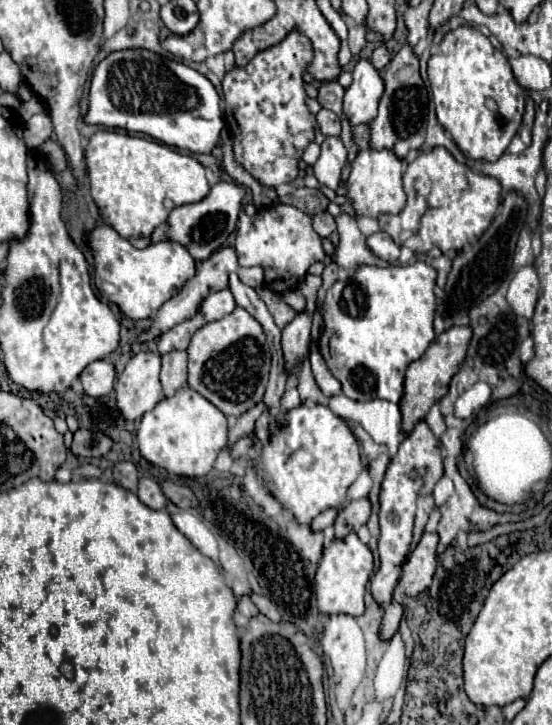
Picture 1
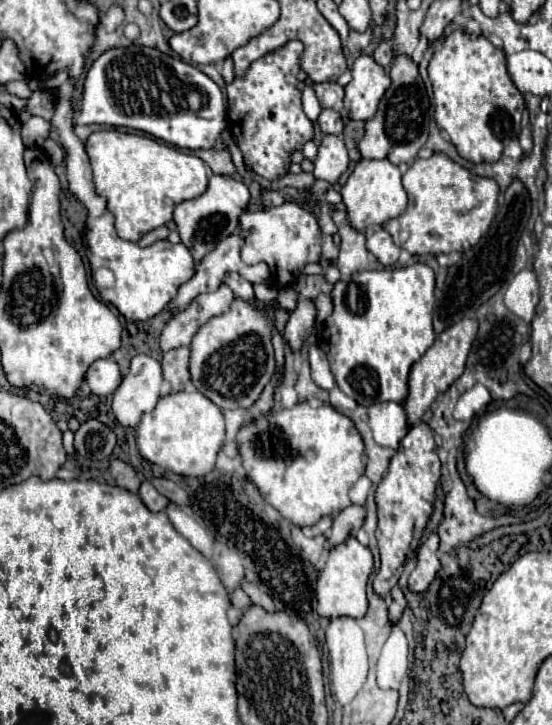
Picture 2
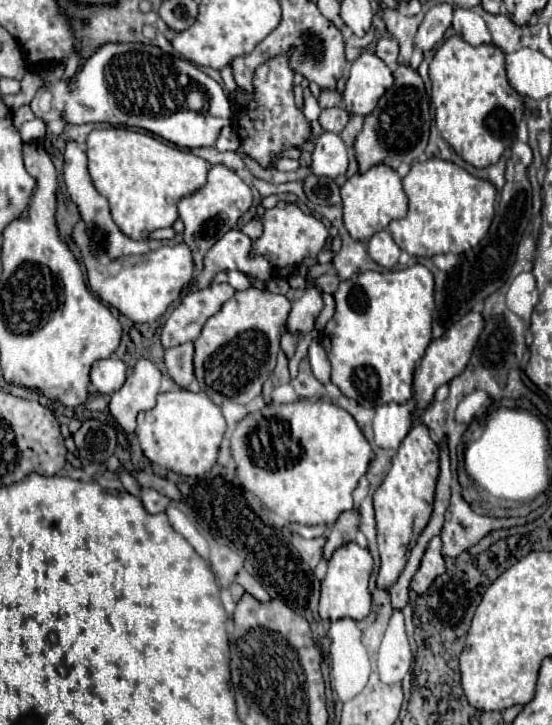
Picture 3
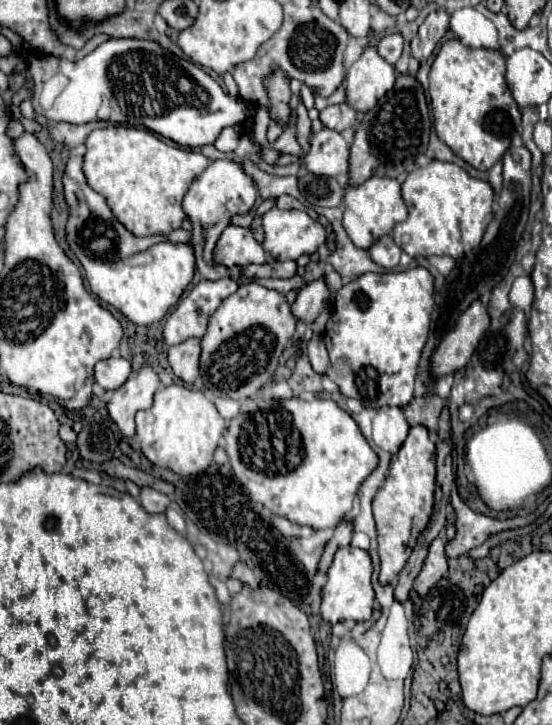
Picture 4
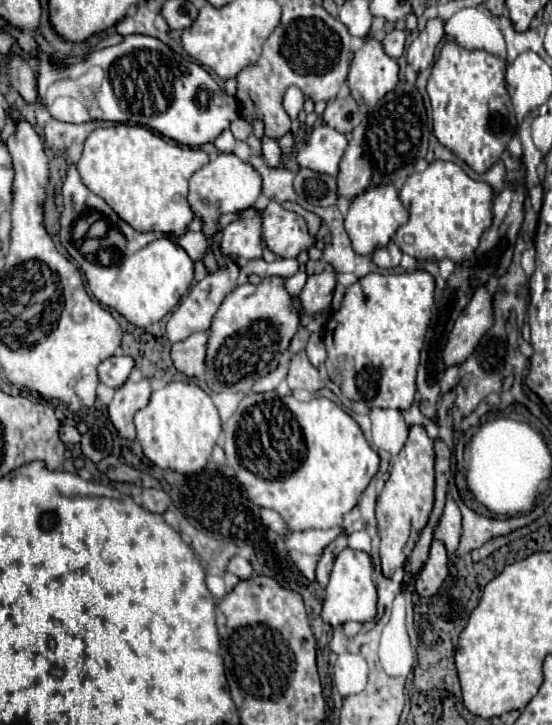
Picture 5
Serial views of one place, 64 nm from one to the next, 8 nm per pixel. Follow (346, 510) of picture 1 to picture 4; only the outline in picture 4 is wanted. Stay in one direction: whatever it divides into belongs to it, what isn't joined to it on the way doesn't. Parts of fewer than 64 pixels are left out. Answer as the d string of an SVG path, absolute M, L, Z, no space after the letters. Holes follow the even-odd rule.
M342 520L336 528L334 528L334 536L330 538L330 542L324 546L324 554L322 554L322 560L320 560L320 570L328 570L330 564L332 564L332 558L336 554L338 548L342 546L348 546L350 544L350 538L352 538L352 522L346 522Z

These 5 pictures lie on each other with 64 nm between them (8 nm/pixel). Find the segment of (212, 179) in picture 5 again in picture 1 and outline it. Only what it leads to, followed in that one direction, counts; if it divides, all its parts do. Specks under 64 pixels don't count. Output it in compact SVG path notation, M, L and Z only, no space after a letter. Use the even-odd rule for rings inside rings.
M216 182L210 188L210 194L196 202L196 204L186 204L186 206L178 206L170 212L168 218L168 240L174 240L182 246L188 248L188 252L192 254L192 258L196 260L206 260L210 254L214 254L216 250L220 250L222 246L226 246L236 230L236 220L238 220L238 212L242 206L242 198L244 198L244 190L234 184L234 182Z

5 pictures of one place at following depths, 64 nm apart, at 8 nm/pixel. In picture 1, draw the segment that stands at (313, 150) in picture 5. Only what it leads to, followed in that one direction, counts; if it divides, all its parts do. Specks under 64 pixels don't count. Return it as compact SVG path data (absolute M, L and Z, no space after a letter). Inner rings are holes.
M328 136L322 142L322 152L314 164L314 174L322 186L336 190L342 182L342 170L346 166L346 148L340 138Z

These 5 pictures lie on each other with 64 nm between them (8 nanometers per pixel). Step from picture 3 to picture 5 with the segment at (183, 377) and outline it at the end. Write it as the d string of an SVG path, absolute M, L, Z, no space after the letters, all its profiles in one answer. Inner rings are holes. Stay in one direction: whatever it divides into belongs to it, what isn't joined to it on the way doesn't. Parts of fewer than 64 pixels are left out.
M198 332L182 342L172 344L170 358L174 362L174 368L188 378L200 378L206 372L204 366L206 342L208 342L208 332Z

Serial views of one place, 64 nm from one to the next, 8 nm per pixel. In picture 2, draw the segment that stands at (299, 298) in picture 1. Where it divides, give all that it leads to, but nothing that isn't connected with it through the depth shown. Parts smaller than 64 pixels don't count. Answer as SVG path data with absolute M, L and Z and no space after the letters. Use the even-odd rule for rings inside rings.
M288 288L288 290L282 290L280 296L278 296L278 304L286 310L294 310L298 306L298 292L294 288Z

